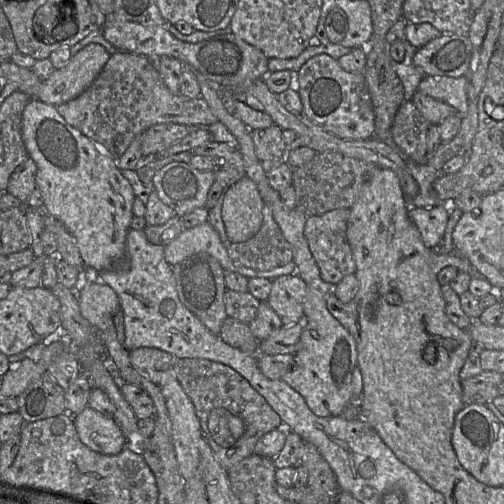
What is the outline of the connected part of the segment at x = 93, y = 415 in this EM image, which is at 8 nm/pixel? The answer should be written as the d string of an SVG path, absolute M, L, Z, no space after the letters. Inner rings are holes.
M88 405L73 417L83 444L104 455L116 455L126 447L126 438L113 417L107 417Z

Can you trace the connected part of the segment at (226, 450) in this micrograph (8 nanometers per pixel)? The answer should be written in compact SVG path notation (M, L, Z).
M201 358L176 359L174 370L177 380L191 399L199 419L203 438L212 449L215 459L227 471L241 460L253 455L257 441L266 433L283 428L280 416L251 384L231 367Z

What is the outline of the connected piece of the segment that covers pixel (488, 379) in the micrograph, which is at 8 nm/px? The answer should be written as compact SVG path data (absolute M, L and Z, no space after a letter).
M493 371L482 373L461 380L462 401L465 405L482 404L489 405L499 396L499 387L503 380L503 374Z

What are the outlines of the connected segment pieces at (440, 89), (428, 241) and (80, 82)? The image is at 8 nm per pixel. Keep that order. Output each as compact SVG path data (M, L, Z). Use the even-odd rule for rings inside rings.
M425 75L419 84L418 91L454 107L461 116L465 115L469 108L467 95L467 76L429 76Z
M449 203L432 207L409 207L408 216L418 228L426 247L440 248L450 213Z
M88 44L73 55L66 66L43 80L35 98L59 106L78 97L97 78L110 56L102 45Z

